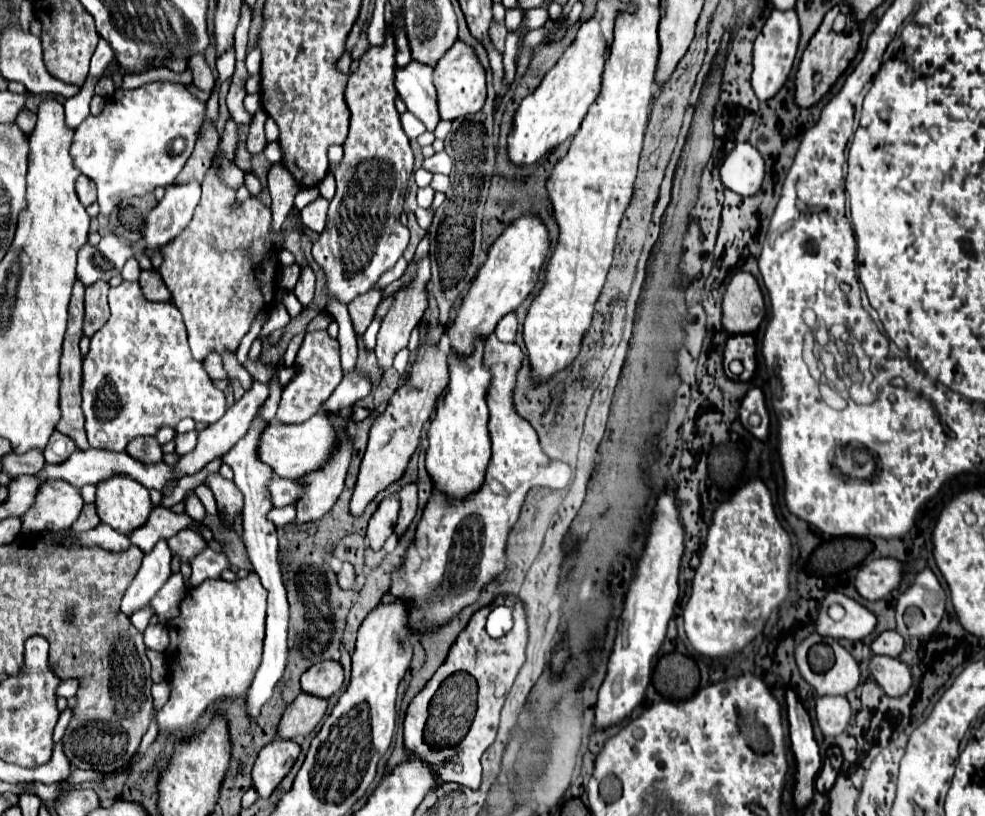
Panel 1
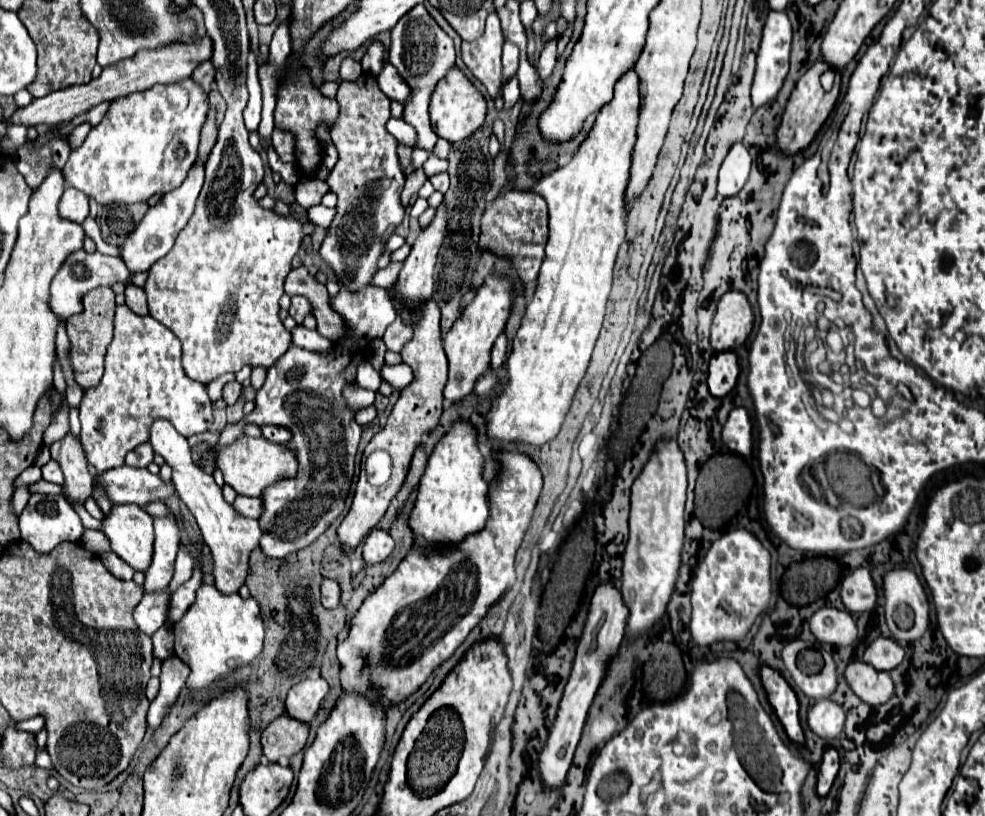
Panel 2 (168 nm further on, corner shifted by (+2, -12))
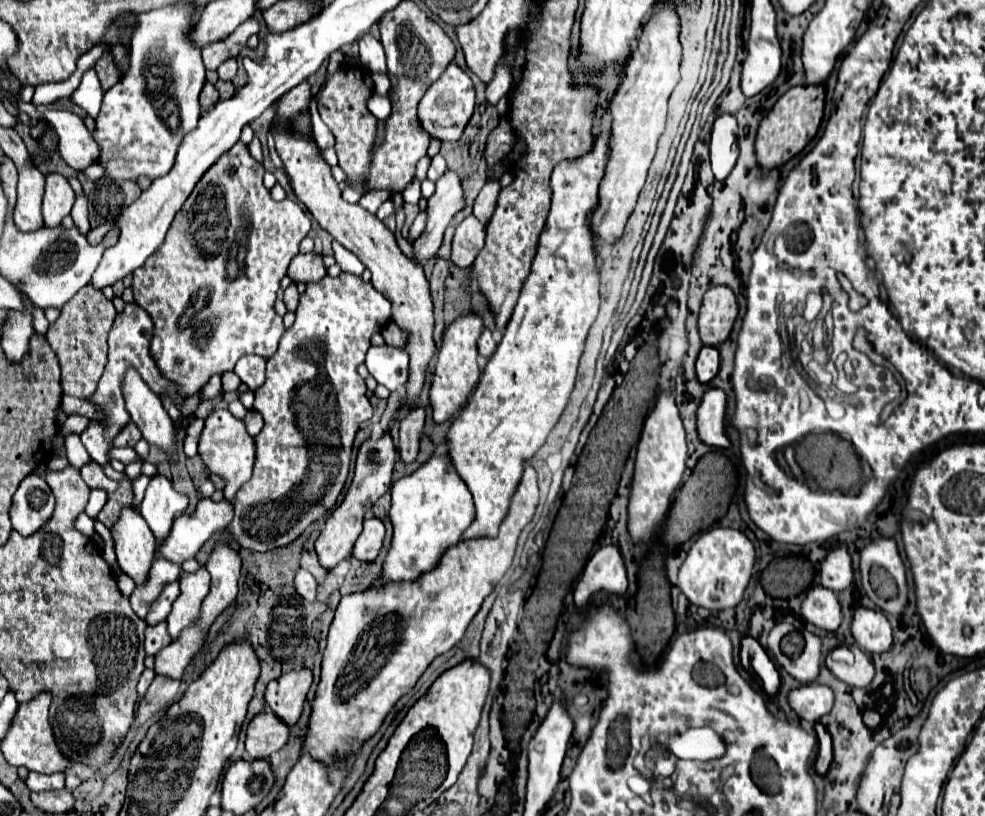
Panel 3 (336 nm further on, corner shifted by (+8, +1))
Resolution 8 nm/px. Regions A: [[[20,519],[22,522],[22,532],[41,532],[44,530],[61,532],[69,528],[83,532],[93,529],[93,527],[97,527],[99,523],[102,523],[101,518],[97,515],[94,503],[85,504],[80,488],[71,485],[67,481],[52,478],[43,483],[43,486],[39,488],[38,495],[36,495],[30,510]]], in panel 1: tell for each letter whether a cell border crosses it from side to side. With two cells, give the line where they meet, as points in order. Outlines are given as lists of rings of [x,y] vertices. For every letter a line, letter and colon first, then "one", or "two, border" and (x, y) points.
A: two, border (85, 504), (71, 525), (72, 527)

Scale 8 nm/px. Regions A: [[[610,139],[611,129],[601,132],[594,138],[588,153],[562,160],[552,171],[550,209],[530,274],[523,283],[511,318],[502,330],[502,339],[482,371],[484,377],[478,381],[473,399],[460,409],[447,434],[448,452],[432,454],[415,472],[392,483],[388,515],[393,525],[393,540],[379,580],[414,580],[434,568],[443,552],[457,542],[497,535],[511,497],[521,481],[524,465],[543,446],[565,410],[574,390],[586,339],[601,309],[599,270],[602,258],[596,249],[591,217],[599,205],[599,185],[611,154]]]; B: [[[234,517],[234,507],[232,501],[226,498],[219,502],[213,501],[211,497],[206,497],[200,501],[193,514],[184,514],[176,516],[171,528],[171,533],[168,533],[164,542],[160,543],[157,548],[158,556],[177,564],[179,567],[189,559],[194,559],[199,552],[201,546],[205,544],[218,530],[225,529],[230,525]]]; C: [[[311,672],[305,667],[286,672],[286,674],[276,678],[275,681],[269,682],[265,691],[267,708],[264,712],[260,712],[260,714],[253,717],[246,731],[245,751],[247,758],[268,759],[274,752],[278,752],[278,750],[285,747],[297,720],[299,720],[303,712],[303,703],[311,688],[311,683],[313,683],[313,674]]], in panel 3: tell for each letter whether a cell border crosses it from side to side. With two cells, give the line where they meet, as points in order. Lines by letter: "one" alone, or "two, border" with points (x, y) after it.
A: two, border (448, 452), (454, 470), (467, 486), (474, 503), (475, 515), (462, 534), (462, 539)
B: one
C: two, border (267, 708), (280, 717), (293, 728)

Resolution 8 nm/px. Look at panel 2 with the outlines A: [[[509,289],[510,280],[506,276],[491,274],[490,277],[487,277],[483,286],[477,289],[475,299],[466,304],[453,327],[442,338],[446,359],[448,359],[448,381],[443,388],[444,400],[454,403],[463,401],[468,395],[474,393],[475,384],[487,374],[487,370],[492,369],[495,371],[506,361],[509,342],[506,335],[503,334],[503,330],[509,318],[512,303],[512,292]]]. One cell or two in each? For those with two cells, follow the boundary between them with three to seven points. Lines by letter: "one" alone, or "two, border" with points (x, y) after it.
A: two, border (502, 334), (493, 342), (491, 347), (489, 357), (490, 368)

